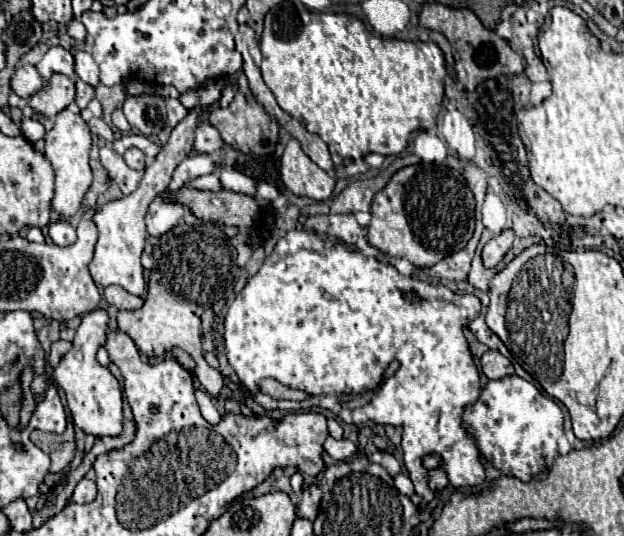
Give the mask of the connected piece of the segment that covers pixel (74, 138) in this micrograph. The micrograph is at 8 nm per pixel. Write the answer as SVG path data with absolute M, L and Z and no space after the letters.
M63 110L55 116L53 128L45 134L45 158L55 170L55 196L53 210L65 218L71 218L79 208L85 192L91 186L91 168L89 168L89 150L91 150L91 130L89 124L71 110Z

